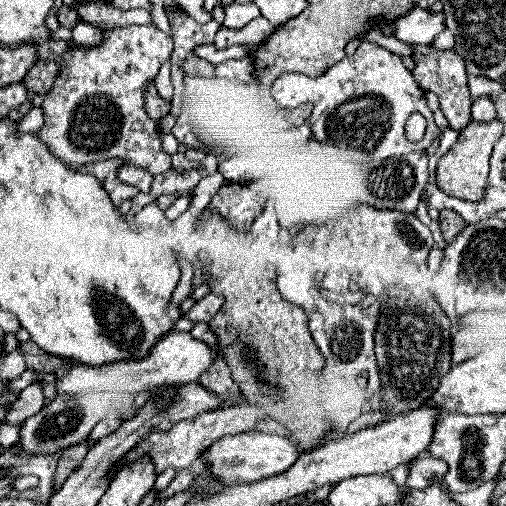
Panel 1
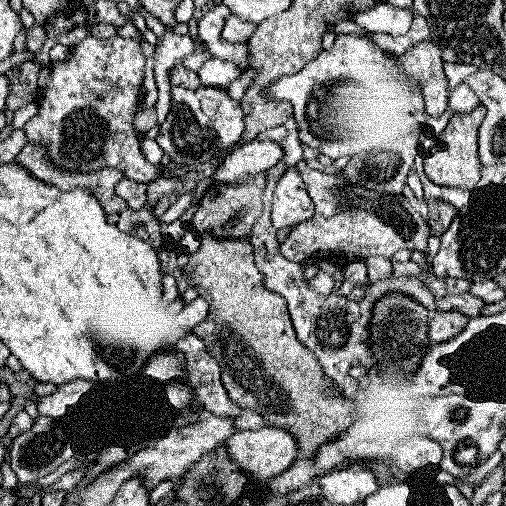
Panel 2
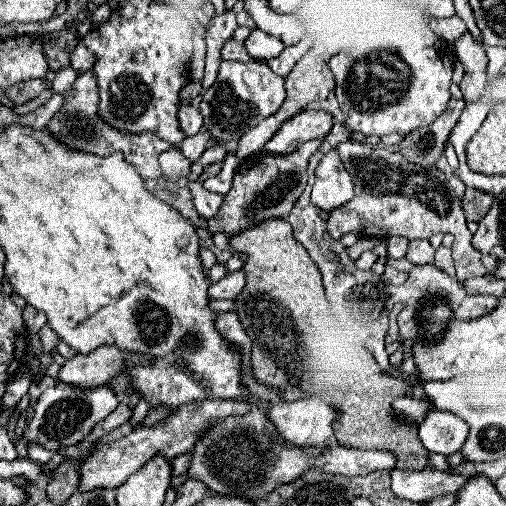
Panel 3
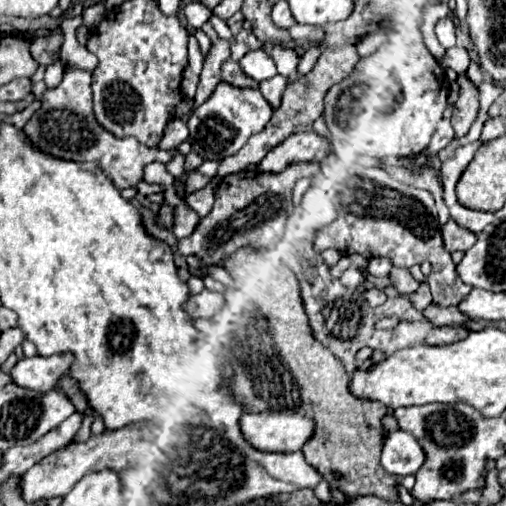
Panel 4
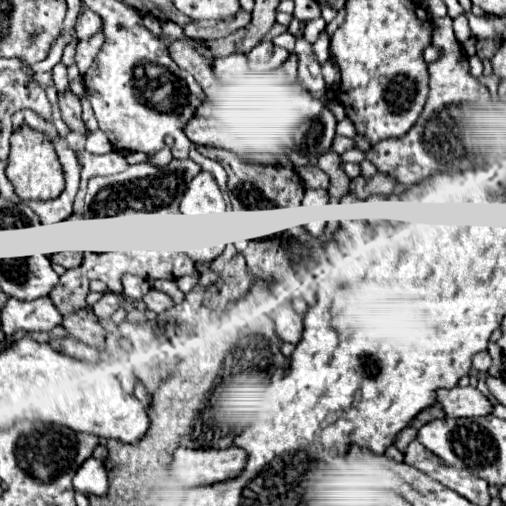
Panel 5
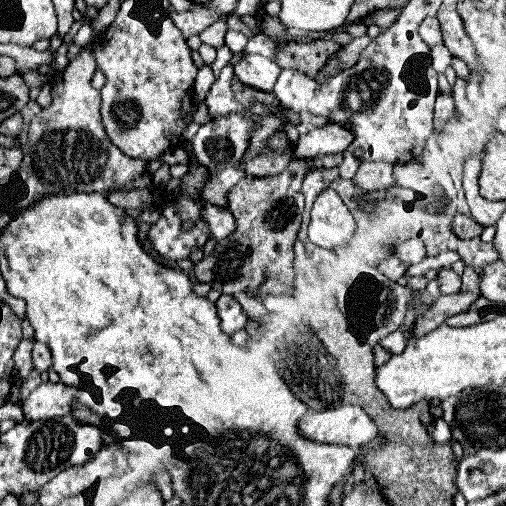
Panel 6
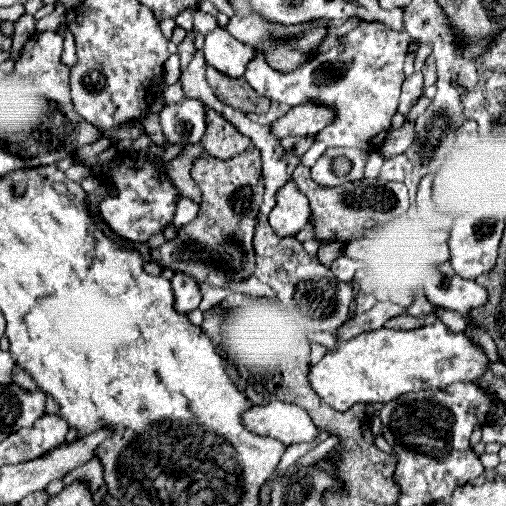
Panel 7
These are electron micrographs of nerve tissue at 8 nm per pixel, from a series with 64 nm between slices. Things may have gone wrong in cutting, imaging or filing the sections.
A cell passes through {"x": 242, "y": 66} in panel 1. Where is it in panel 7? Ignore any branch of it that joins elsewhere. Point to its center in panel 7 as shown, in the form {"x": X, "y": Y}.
{"x": 224, "y": 52}

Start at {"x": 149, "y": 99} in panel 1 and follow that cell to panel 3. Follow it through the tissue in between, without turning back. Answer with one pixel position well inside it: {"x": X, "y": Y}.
{"x": 193, "y": 89}

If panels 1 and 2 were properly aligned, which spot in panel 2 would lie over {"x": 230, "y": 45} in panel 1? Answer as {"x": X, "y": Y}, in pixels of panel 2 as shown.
{"x": 207, "y": 49}

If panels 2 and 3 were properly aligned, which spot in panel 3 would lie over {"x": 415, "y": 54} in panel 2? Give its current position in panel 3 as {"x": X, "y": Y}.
{"x": 460, "y": 34}

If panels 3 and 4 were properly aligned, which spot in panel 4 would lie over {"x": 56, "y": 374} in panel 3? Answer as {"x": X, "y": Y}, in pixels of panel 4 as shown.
{"x": 19, "y": 371}

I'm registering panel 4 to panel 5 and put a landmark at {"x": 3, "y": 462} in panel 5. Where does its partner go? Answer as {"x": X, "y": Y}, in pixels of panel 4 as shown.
{"x": 489, "y": 443}

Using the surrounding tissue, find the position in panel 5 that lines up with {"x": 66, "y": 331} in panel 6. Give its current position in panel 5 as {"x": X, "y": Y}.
{"x": 452, "y": 343}

